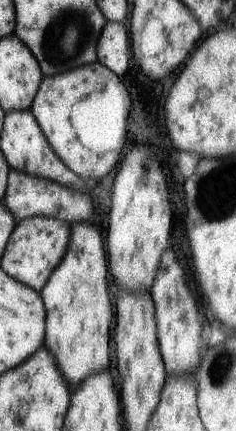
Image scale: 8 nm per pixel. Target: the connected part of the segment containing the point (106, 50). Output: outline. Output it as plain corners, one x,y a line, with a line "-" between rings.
107,21
98,41
98,63
124,75
130,67
130,34
122,22

